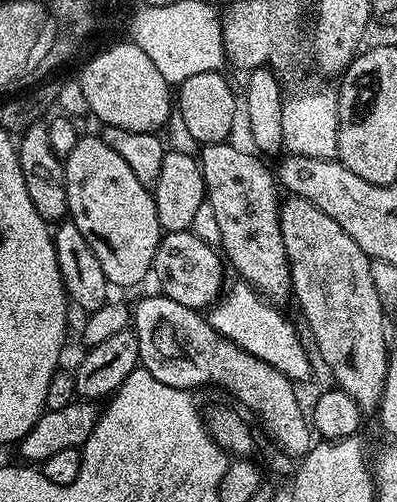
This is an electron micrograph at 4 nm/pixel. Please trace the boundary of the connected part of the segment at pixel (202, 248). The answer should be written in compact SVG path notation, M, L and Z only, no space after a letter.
M194 231L169 232L160 239L155 255L154 275L159 275L162 295L196 310L207 310L219 300L224 291L225 260L212 245L196 236Z

